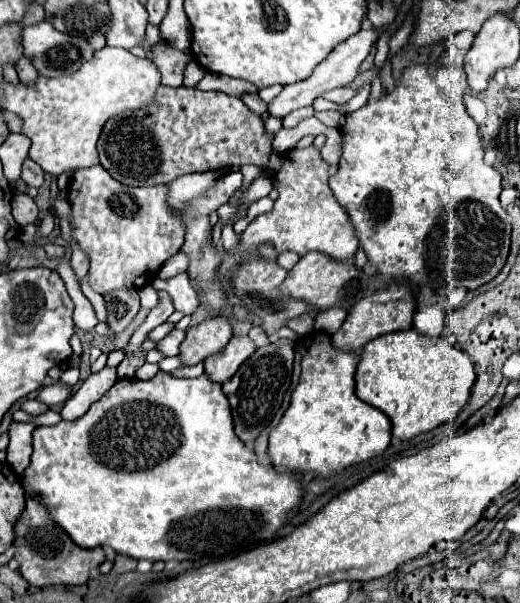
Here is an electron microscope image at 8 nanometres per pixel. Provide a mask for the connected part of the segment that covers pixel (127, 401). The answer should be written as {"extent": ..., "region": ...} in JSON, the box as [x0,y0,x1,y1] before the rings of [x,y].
{"extent":[23,372,303,562],"region":[[[159,372],[155,378],[151,378],[151,380],[147,380],[147,382],[137,380],[137,378],[119,378],[119,380],[115,382],[115,386],[113,386],[101,400],[97,400],[97,402],[89,408],[89,412],[87,412],[85,416],[81,416],[81,418],[77,418],[77,420],[73,420],[73,422],[61,420],[61,422],[55,424],[55,426],[39,426],[39,428],[33,432],[33,454],[31,454],[31,464],[29,464],[27,470],[23,472],[23,488],[25,488],[27,494],[39,494],[39,498],[43,498],[43,502],[45,502],[45,506],[49,508],[49,514],[53,516],[53,520],[57,520],[57,524],[61,524],[61,526],[69,532],[69,536],[73,538],[73,542],[77,542],[81,548],[95,548],[95,546],[109,544],[117,554],[125,554],[125,556],[131,556],[131,558],[137,558],[137,560],[147,558],[147,560],[151,560],[151,562],[157,562],[157,560],[163,560],[163,562],[167,562],[167,560],[191,560],[191,562],[201,562],[203,558],[207,558],[207,560],[223,560],[223,558],[239,556],[241,552],[249,552],[249,550],[255,548],[257,544],[267,544],[267,542],[271,542],[273,538],[277,538],[277,532],[287,524],[289,514],[291,514],[291,512],[297,512],[299,506],[301,506],[301,492],[299,492],[299,490],[303,488],[303,484],[301,484],[299,474],[295,474],[295,472],[279,472],[279,470],[275,470],[273,466],[263,466],[263,464],[257,460],[257,454],[255,454],[251,448],[247,448],[245,442],[241,442],[241,440],[235,436],[235,432],[233,432],[233,420],[231,420],[231,406],[229,406],[229,400],[225,398],[225,394],[223,394],[223,390],[221,390],[221,384],[215,384],[207,374],[203,374],[203,376],[199,376],[199,378],[175,378],[175,376],[167,374],[167,372]]]}

